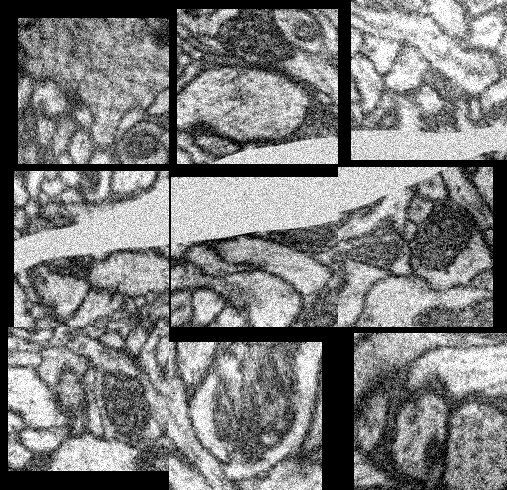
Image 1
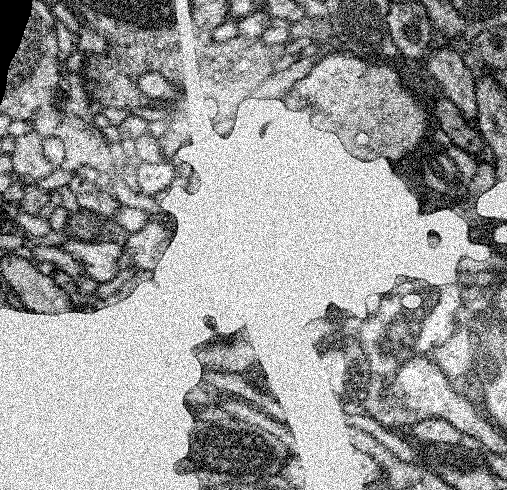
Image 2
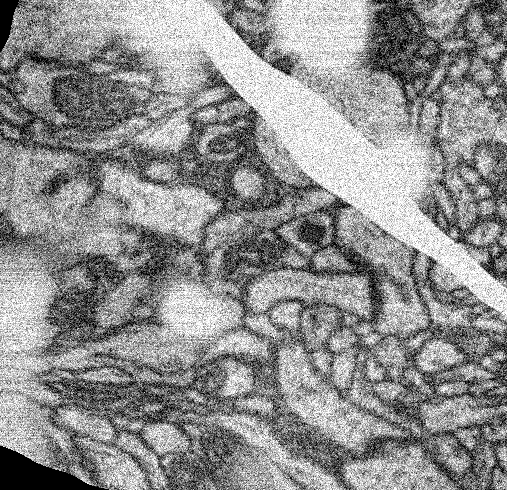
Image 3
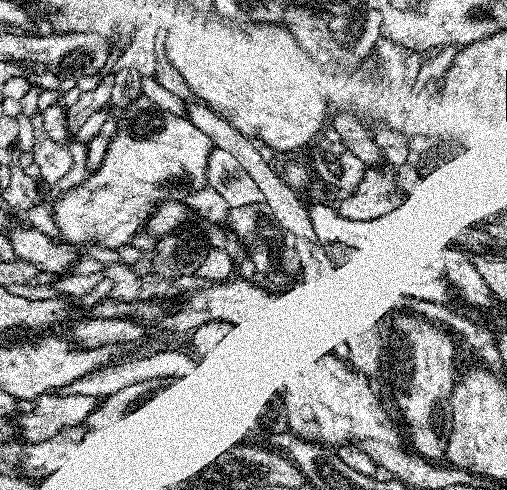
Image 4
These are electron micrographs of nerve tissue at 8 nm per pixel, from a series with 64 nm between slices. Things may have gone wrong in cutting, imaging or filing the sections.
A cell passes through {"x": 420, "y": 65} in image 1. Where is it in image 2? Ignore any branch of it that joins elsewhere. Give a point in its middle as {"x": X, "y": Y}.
{"x": 496, "y": 122}

